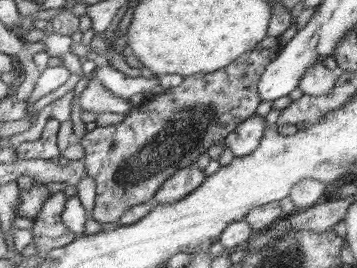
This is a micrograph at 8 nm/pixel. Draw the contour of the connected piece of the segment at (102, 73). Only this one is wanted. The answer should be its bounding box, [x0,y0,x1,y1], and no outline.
[96,60,159,100]

